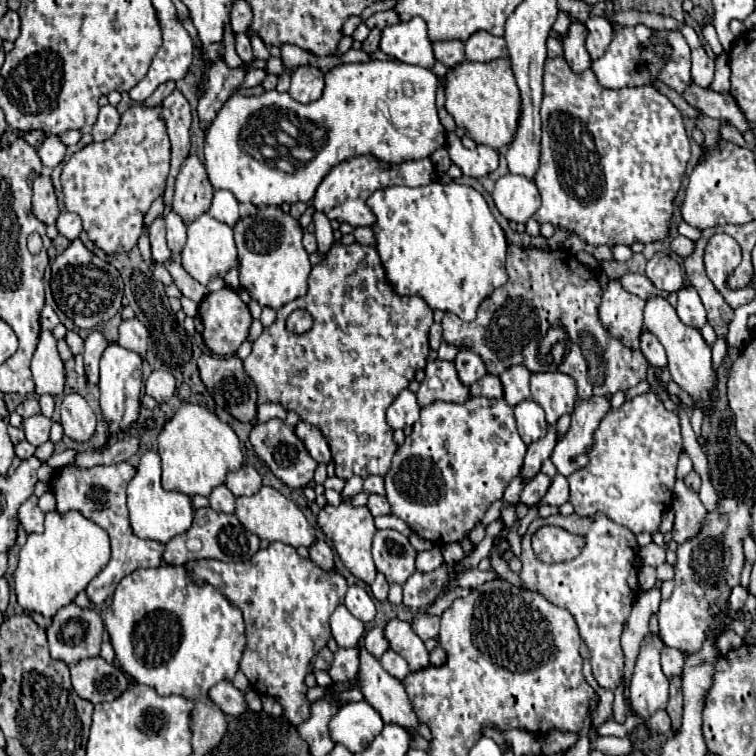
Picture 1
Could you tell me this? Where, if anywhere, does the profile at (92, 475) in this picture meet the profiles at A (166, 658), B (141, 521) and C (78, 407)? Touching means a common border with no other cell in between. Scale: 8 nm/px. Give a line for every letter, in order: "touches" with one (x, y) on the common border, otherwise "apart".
A: touches (129, 574)
B: touches (128, 515)
C: apart

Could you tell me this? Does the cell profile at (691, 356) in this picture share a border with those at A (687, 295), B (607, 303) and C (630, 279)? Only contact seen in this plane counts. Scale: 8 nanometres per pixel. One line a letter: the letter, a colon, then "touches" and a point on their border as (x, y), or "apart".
A: touches (683, 321)
B: touches (642, 314)
C: touches (657, 294)

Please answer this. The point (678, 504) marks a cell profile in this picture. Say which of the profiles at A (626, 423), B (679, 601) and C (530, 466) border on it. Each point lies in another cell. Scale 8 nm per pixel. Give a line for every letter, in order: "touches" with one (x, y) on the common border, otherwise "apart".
A: touches (673, 492)
B: touches (696, 532)
C: apart

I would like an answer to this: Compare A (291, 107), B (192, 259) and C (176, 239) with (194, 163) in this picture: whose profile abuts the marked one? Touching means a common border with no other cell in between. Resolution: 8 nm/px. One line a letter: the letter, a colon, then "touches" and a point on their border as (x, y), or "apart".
A: touches (207, 176)
B: touches (197, 218)
C: touches (179, 216)

